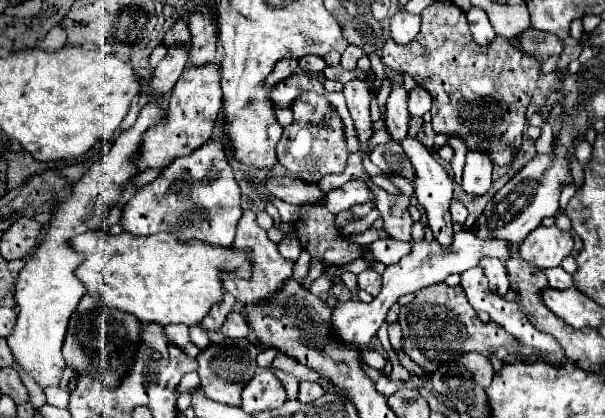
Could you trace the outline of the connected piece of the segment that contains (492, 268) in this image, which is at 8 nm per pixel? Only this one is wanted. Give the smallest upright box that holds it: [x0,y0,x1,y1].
[479,257,509,295]

